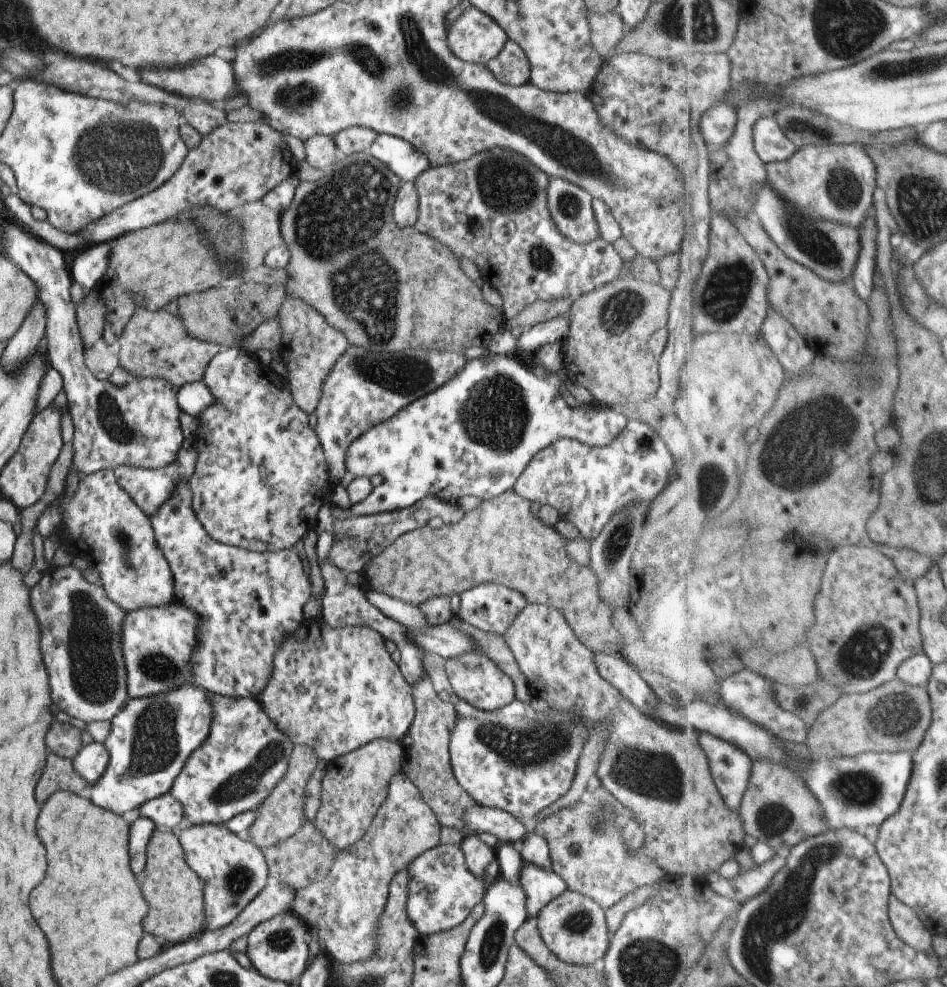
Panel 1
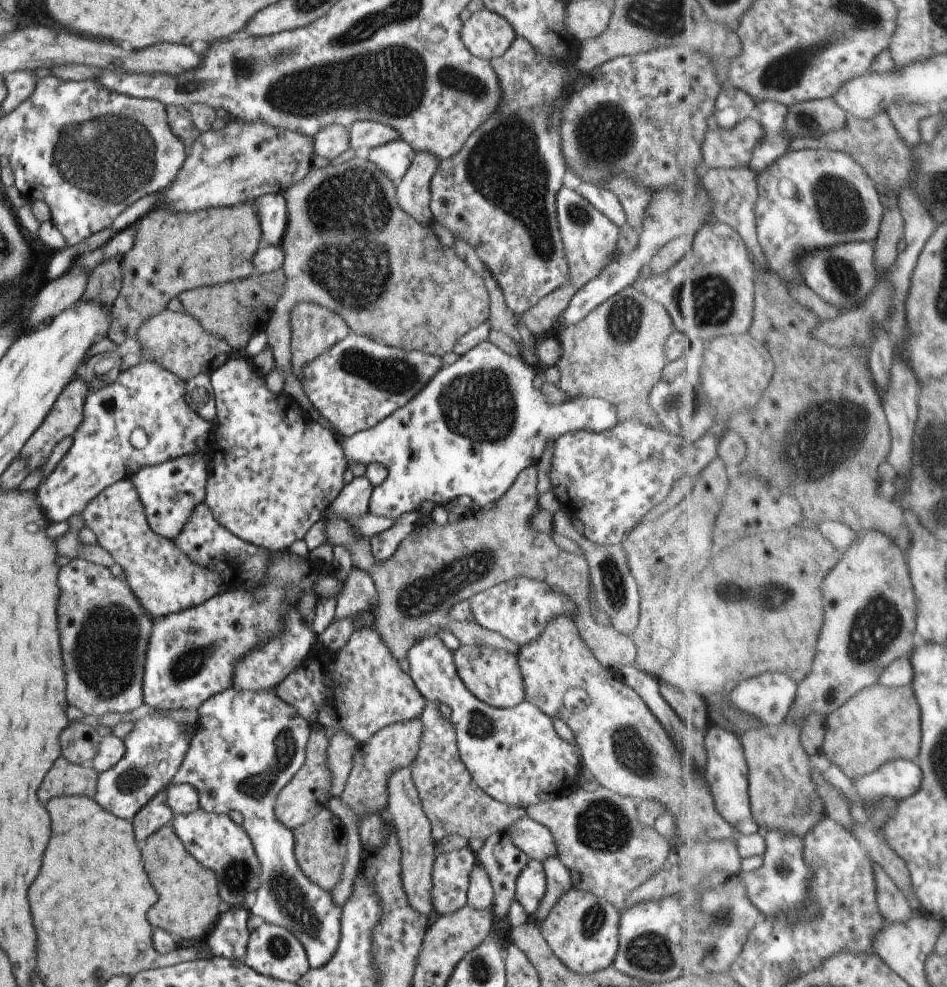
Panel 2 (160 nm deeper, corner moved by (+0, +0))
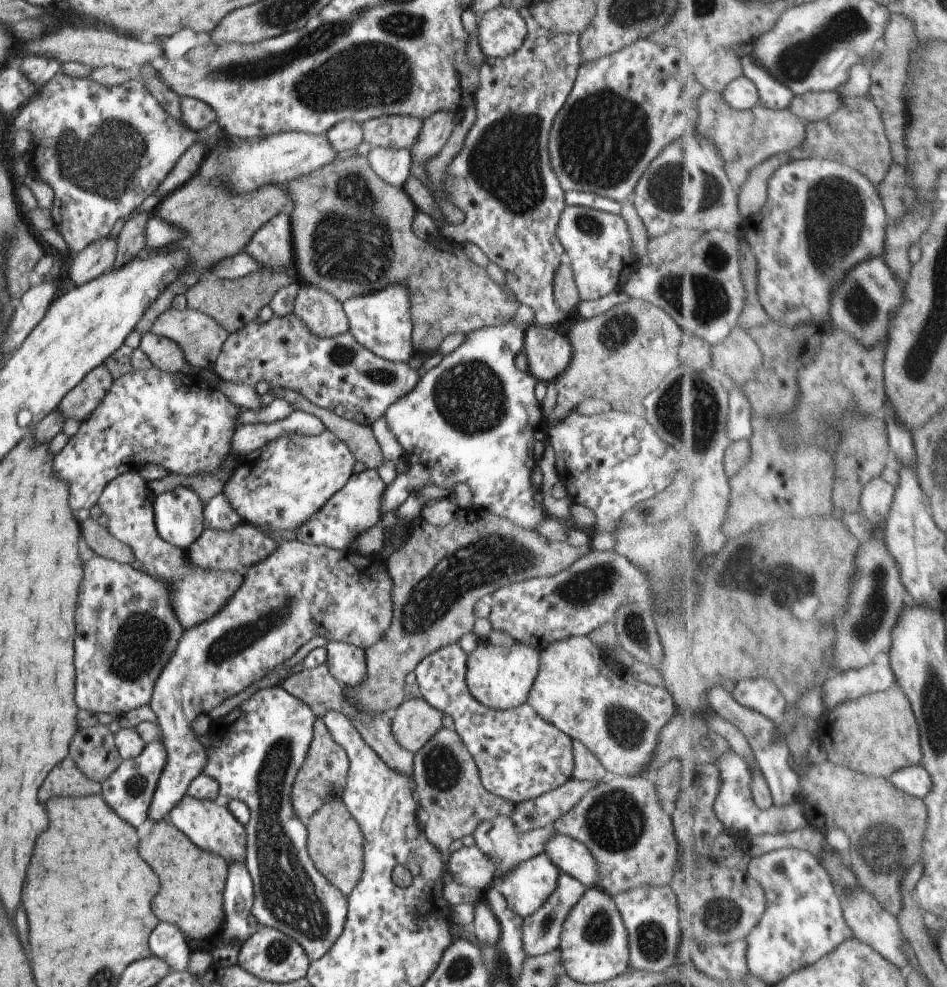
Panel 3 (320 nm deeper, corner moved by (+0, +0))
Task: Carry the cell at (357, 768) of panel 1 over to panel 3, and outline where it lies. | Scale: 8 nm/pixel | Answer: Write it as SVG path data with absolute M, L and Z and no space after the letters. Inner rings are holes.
M421 697L403 701L391 713L390 729L400 747L406 748L411 754L419 750L441 728L443 714L434 706L427 704Z

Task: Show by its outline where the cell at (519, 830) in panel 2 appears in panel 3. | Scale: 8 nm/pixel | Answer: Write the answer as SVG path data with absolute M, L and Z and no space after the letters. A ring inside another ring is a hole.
M557 835L548 839L544 852L561 873L572 876L586 889L593 889L600 877L598 864L589 849L576 838Z

